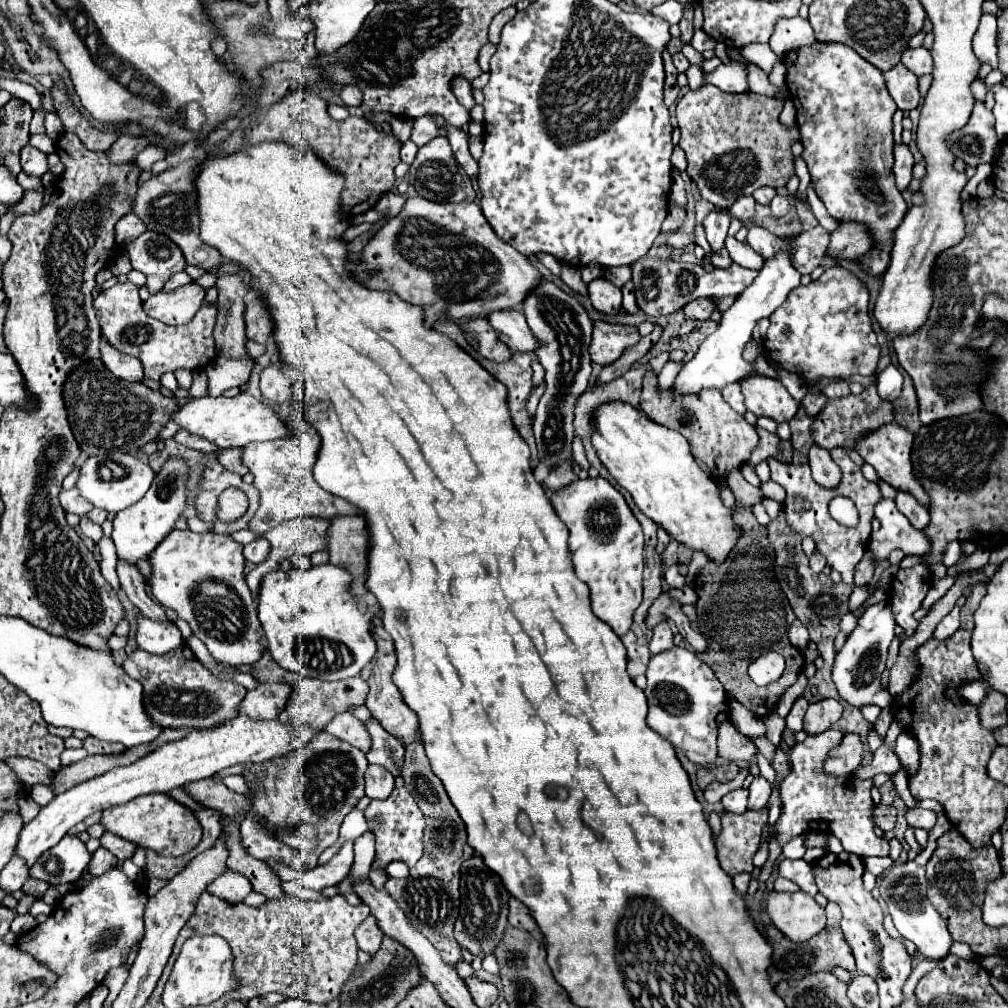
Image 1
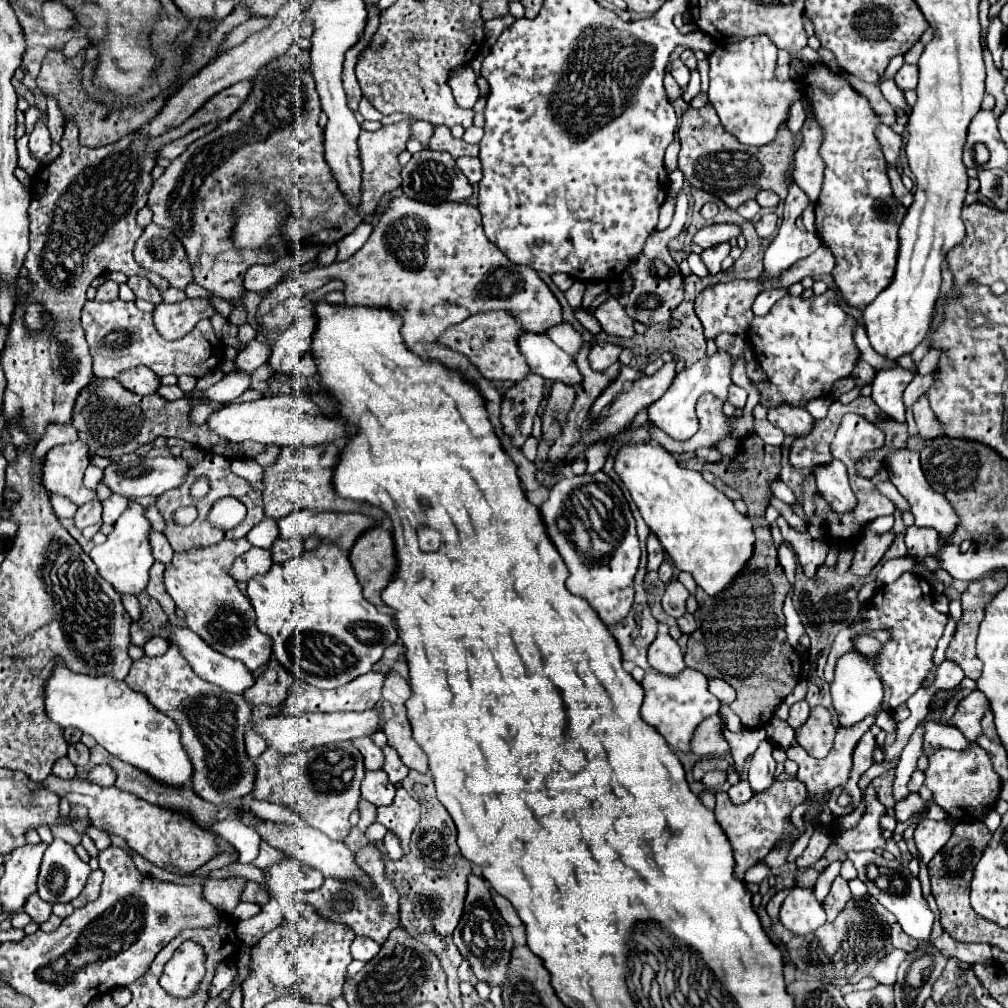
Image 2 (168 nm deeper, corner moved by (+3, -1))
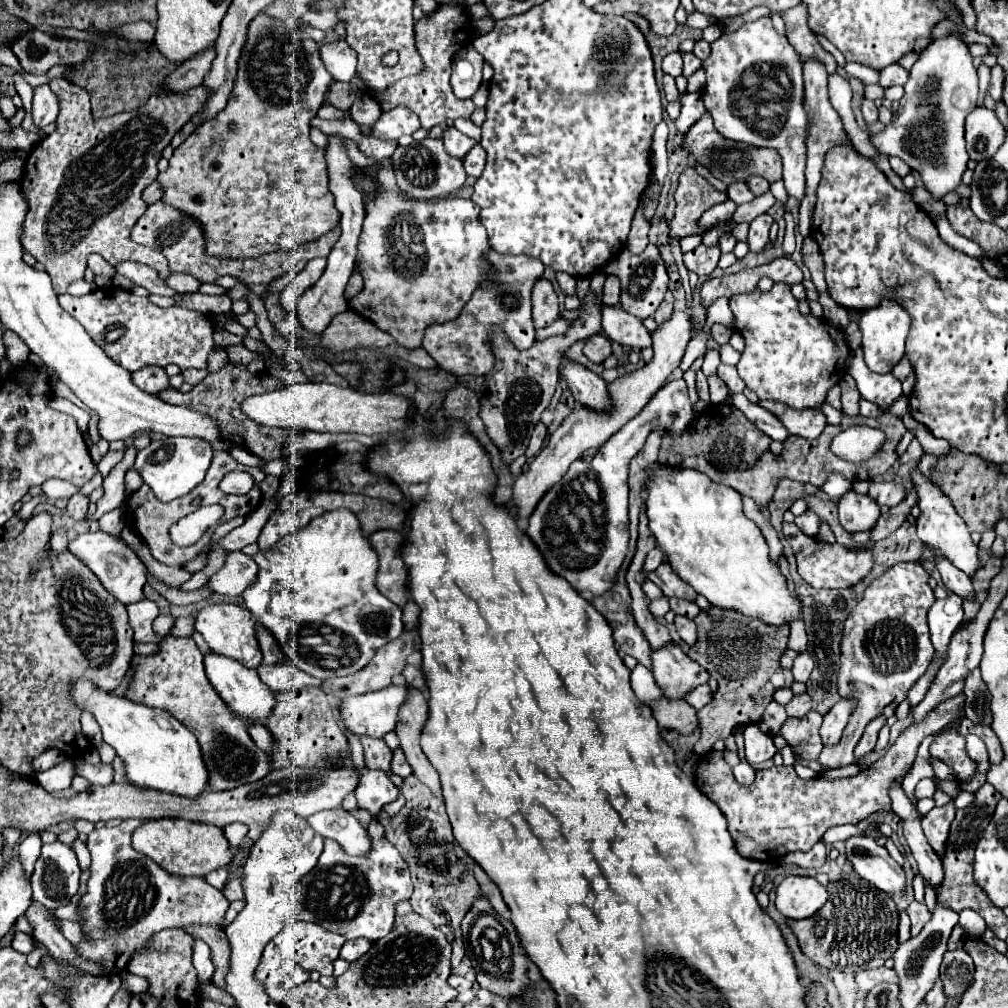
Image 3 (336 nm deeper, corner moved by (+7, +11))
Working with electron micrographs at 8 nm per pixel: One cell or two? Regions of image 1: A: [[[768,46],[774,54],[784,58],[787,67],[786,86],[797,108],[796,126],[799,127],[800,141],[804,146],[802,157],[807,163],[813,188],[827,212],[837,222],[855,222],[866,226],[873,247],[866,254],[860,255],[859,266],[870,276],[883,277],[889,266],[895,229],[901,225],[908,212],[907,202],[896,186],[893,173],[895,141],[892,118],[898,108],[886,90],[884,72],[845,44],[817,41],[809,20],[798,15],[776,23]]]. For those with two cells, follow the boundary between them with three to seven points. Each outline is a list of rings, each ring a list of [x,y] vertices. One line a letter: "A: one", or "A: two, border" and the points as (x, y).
A: two, border (818, 41), (791, 49), (784, 57)

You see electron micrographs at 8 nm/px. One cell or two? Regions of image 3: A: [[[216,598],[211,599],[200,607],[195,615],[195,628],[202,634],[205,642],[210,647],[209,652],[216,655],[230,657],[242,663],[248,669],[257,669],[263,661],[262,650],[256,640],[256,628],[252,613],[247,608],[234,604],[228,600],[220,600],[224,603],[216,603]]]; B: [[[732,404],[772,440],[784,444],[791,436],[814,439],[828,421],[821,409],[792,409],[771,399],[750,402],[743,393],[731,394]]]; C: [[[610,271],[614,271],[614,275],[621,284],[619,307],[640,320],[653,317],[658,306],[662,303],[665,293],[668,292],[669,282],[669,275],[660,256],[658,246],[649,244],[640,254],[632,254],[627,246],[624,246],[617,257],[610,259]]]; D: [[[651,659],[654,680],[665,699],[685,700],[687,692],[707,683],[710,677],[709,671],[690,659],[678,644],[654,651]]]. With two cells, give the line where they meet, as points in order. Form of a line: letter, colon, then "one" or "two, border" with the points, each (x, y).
A: one
B: two, border (756, 404), (769, 410), (791, 435)
C: one
D: one

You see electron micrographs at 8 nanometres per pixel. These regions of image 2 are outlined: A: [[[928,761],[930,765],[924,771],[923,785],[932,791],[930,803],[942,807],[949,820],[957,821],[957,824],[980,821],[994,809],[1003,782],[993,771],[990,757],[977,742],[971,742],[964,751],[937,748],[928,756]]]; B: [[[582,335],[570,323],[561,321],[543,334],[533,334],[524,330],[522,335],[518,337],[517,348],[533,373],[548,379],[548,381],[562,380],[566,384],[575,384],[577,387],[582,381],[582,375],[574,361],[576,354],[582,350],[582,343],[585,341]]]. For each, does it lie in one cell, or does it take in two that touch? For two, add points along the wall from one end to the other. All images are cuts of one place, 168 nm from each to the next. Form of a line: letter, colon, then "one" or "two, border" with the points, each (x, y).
A: one
B: two, border (544, 333), (559, 346), (574, 360)

